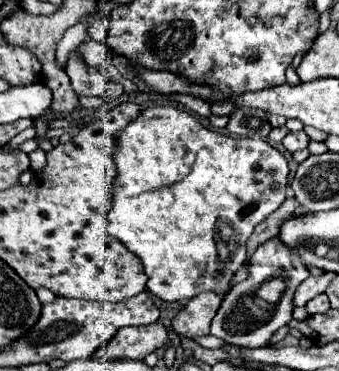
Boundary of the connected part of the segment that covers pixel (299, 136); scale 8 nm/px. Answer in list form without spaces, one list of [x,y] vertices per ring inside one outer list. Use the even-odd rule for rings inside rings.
[[[301,130],[301,132],[289,132],[285,138],[283,138],[283,142],[281,142],[289,152],[297,152],[297,150],[303,150],[303,148],[307,148],[307,144],[309,144],[309,138],[307,138],[307,134]]]

